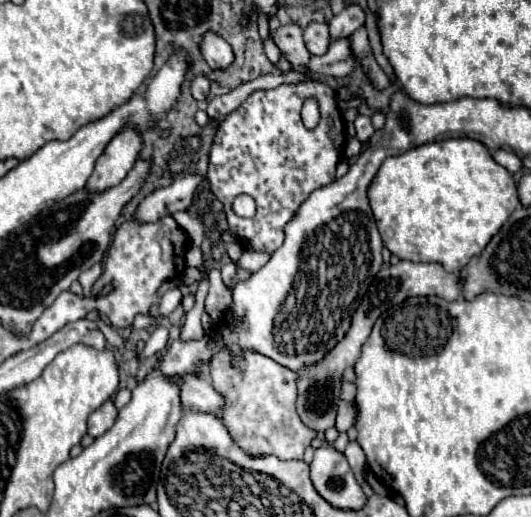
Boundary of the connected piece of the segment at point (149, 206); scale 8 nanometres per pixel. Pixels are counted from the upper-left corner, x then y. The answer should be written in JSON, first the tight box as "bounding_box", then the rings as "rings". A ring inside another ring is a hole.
{"bounding_box":[133,176,201,222],"rings":[[[183,176],[183,178],[177,178],[171,186],[151,192],[137,206],[133,220],[135,222],[157,222],[157,218],[163,218],[165,214],[187,210],[191,204],[191,196],[195,194],[195,188],[199,186],[199,182],[201,182],[199,176]]]}

